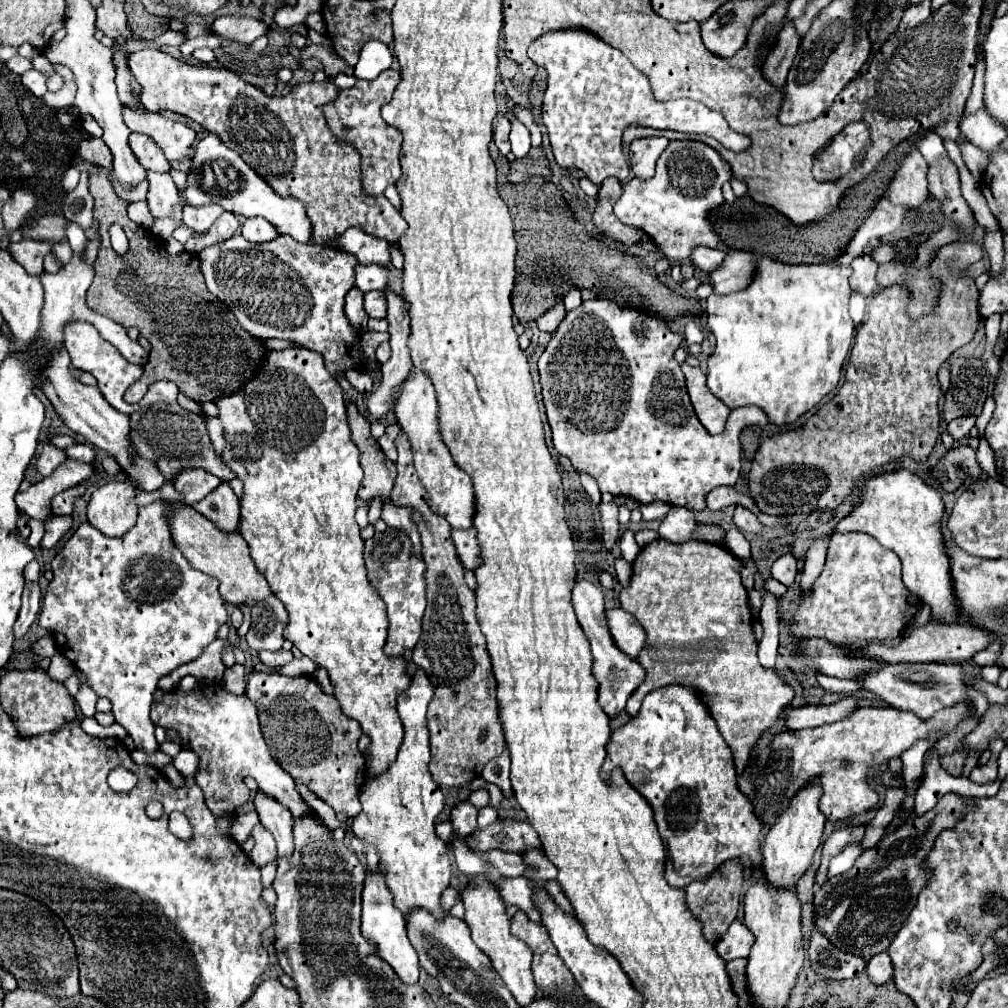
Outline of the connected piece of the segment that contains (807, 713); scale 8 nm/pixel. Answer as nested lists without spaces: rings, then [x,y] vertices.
[[[843,697],[841,701],[831,703],[831,705],[805,705],[799,709],[785,711],[785,725],[787,729],[793,729],[793,731],[819,727],[819,725],[827,725],[833,721],[841,721],[855,709],[857,709],[855,697]]]

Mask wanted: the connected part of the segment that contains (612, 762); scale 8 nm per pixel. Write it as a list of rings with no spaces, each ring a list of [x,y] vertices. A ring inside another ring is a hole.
[[[669,685],[651,691],[637,717],[619,727],[607,745],[607,759],[603,763],[603,775],[613,769],[621,769],[627,781],[649,801],[655,813],[655,823],[665,845],[665,879],[675,889],[685,889],[693,881],[705,881],[721,863],[741,855],[749,855],[753,861],[761,859],[759,837],[763,823],[753,815],[753,807],[747,797],[737,789],[737,773],[731,761],[731,749],[725,743],[717,723],[707,711],[701,697],[691,687]]]

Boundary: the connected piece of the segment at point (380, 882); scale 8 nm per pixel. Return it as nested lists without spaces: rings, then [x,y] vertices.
[[[379,865],[373,869],[367,869],[365,873],[365,883],[363,883],[363,893],[361,893],[361,931],[365,939],[371,939],[371,945],[375,945],[375,951],[381,959],[385,959],[393,971],[399,975],[399,979],[407,985],[417,983],[419,979],[419,961],[417,953],[411,947],[407,939],[407,929],[401,913],[395,909],[395,901],[391,895],[391,889],[387,887],[383,879],[383,871],[379,871]]]

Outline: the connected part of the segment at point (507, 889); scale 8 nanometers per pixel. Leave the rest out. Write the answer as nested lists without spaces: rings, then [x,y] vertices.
[[[515,877],[515,879],[503,879],[499,883],[499,893],[507,905],[515,905],[521,911],[529,915],[531,921],[541,921],[539,919],[539,909],[531,901],[531,885],[527,883],[525,877]]]

